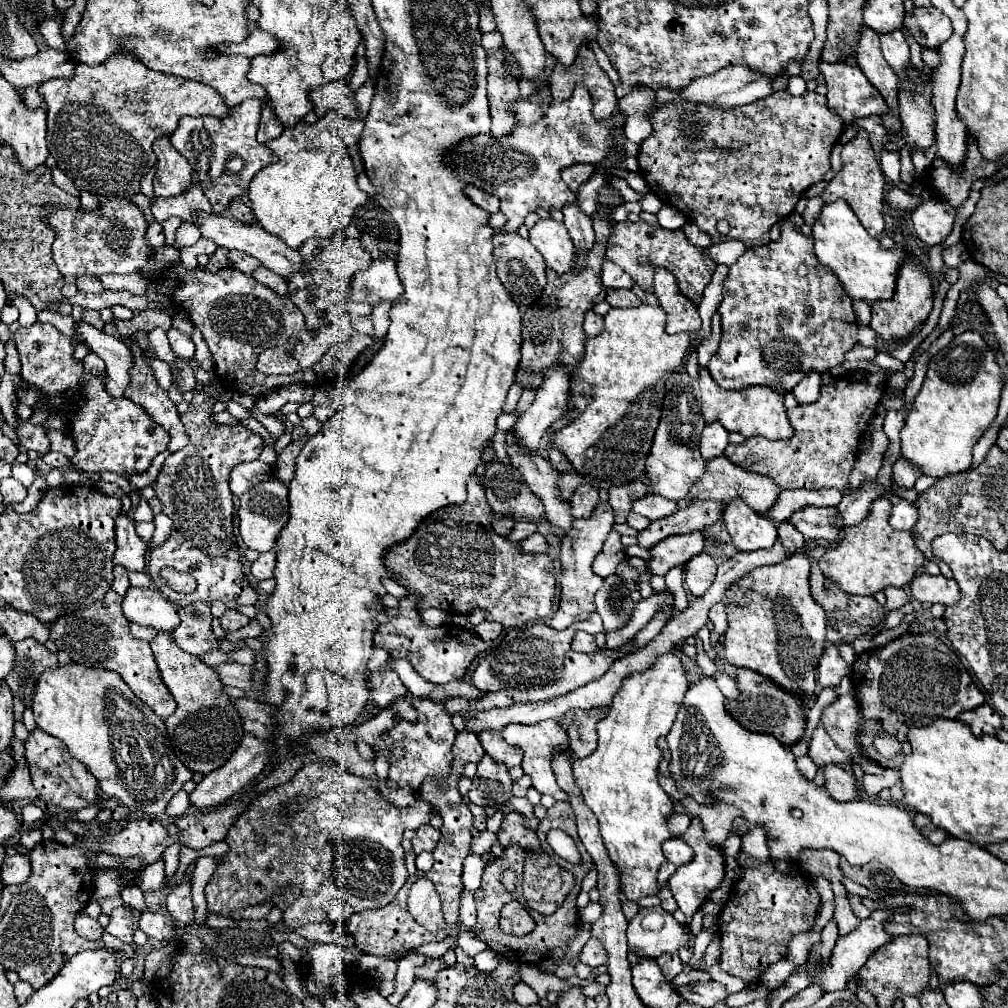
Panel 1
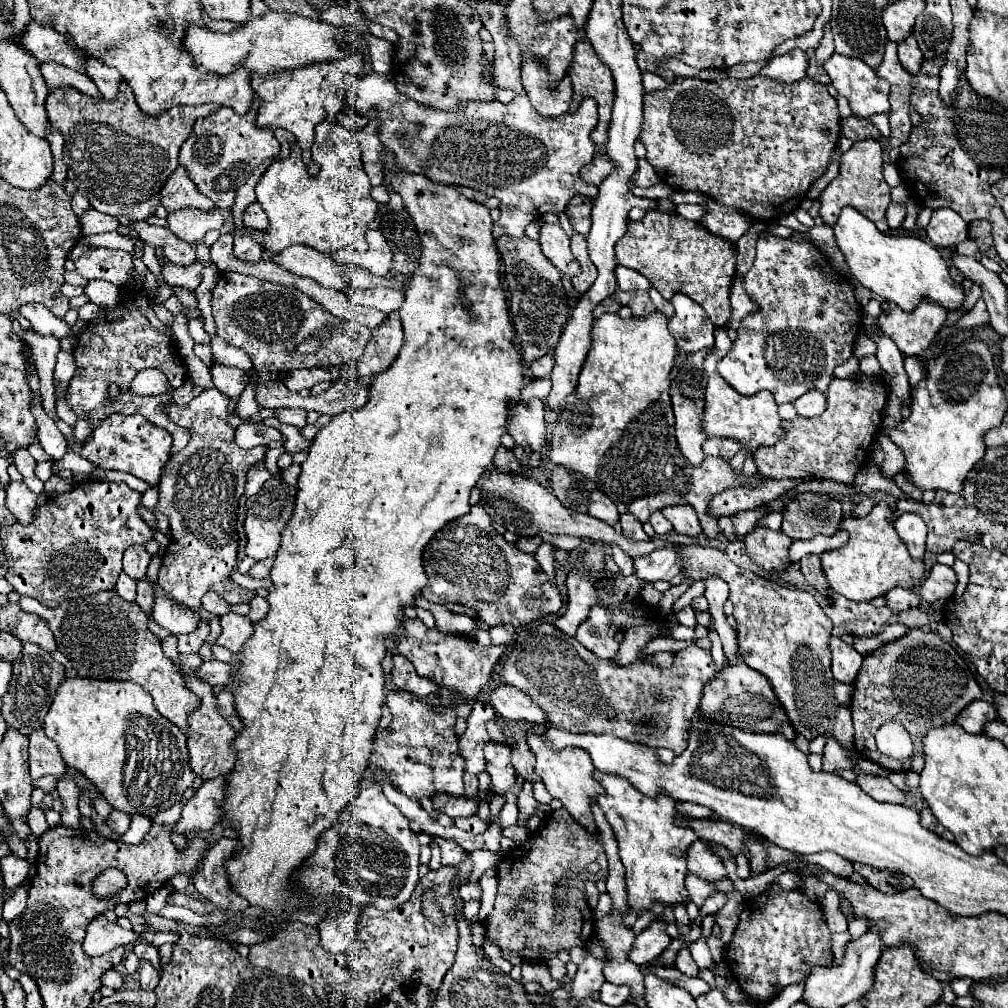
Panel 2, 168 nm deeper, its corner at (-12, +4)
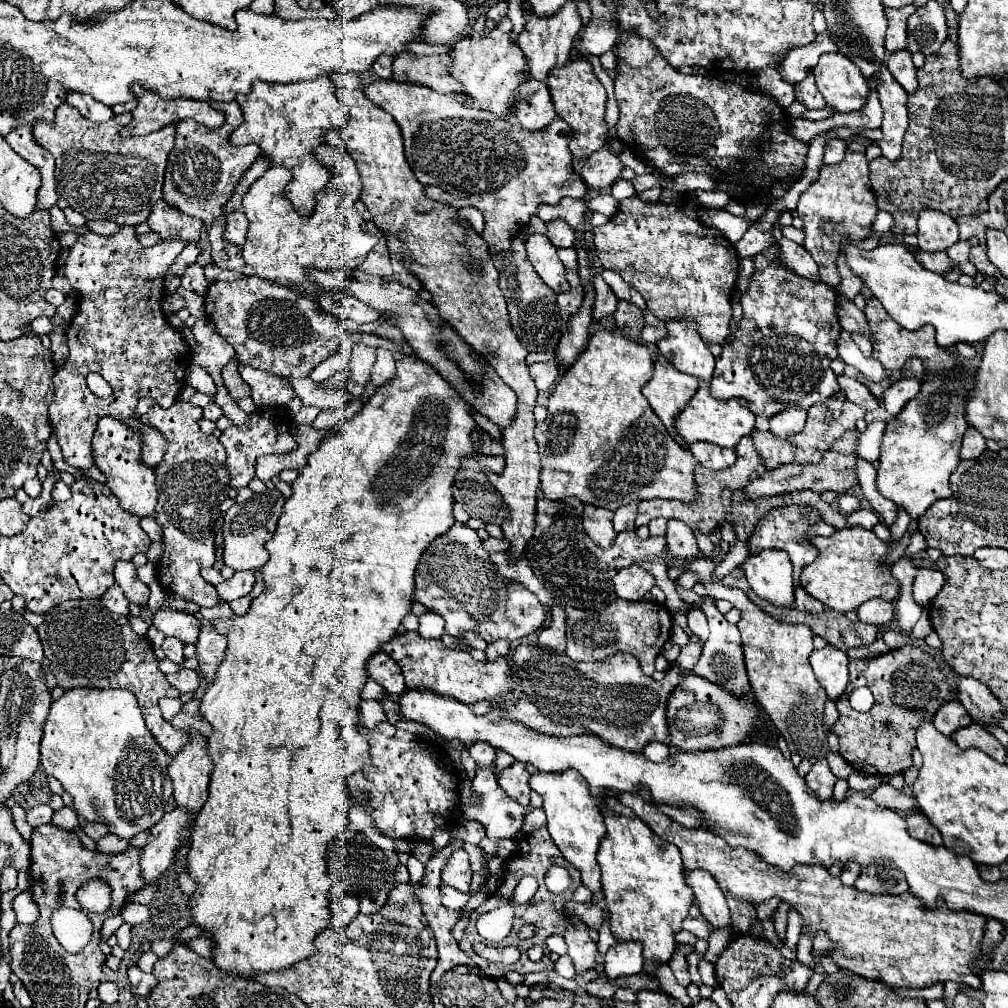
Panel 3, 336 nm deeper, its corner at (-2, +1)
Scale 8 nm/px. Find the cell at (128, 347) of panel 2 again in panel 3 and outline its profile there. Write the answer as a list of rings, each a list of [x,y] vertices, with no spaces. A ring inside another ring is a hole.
[[[123,225],[118,232],[110,236],[86,232],[78,234],[76,244],[68,250],[68,258],[64,264],[64,276],[70,286],[78,292],[78,312],[72,318],[70,326],[66,328],[70,356],[54,374],[56,396],[50,404],[50,422],[58,436],[58,444],[62,448],[64,460],[76,468],[92,468],[94,454],[92,454],[92,434],[98,426],[98,420],[104,416],[116,418],[134,432],[142,434],[142,450],[140,460],[142,464],[156,468],[166,452],[166,440],[162,440],[160,432],[154,428],[146,428],[146,424],[138,424],[134,420],[134,410],[140,398],[152,398],[163,408],[170,408],[176,402],[178,393],[184,386],[186,368],[190,366],[190,348],[186,346],[182,334],[174,330],[160,306],[160,298],[164,296],[162,280],[166,270],[174,264],[178,252],[182,252],[186,244],[178,244],[178,240],[162,240],[156,246],[142,246],[136,238],[135,227]],[[90,372],[98,372],[112,388],[112,396],[98,398],[86,386],[86,376]]]

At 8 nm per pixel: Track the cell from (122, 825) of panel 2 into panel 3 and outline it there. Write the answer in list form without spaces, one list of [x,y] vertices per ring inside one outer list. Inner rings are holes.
[[[94,822],[94,824],[84,824],[84,826],[82,826],[82,832],[96,842],[96,840],[100,840],[102,836],[108,834],[108,828],[106,828],[104,824],[100,824],[100,822]]]

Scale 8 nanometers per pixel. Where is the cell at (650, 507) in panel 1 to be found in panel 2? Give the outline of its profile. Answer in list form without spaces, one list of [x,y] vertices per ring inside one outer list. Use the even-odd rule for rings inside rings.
[[[670,505],[662,509],[662,515],[674,525],[674,529],[678,533],[686,533],[686,535],[698,535],[702,531],[700,521],[696,511],[692,509],[692,505]]]

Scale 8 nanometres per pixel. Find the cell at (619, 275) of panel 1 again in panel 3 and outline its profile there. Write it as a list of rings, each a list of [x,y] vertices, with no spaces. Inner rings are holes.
[[[602,270],[602,278],[608,282],[608,286],[614,290],[614,294],[618,296],[618,300],[626,300],[626,302],[630,302],[630,304],[634,304],[634,306],[638,306],[640,310],[644,310],[646,308],[646,304],[644,304],[644,298],[632,288],[632,286],[628,286],[616,272],[610,272],[610,270]]]

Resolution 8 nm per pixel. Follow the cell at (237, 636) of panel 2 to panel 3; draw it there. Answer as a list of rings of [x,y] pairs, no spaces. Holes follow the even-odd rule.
[[[206,622],[196,642],[196,660],[198,660],[198,672],[208,684],[212,684],[214,680],[214,672],[222,662],[224,652],[226,652],[226,638],[214,632],[214,628],[210,628],[210,624]]]

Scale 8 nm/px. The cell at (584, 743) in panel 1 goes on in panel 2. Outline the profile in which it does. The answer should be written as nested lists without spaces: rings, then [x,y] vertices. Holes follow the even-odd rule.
[[[534,621],[516,629],[508,659],[500,671],[500,681],[524,691],[546,713],[548,723],[556,729],[594,735],[612,733],[632,743],[642,743],[642,735],[648,735],[648,747],[668,747],[678,757],[686,749],[688,721],[700,705],[702,689],[716,673],[718,669],[710,651],[700,649],[694,643],[676,653],[670,669],[644,665],[644,661],[618,667],[614,661],[598,661],[598,657],[582,655],[582,645],[574,637],[568,637],[550,623]],[[550,645],[554,645],[554,651],[548,651]],[[550,653],[554,653],[554,657],[550,657]],[[644,715],[654,715],[658,725],[638,729],[636,721]]]

